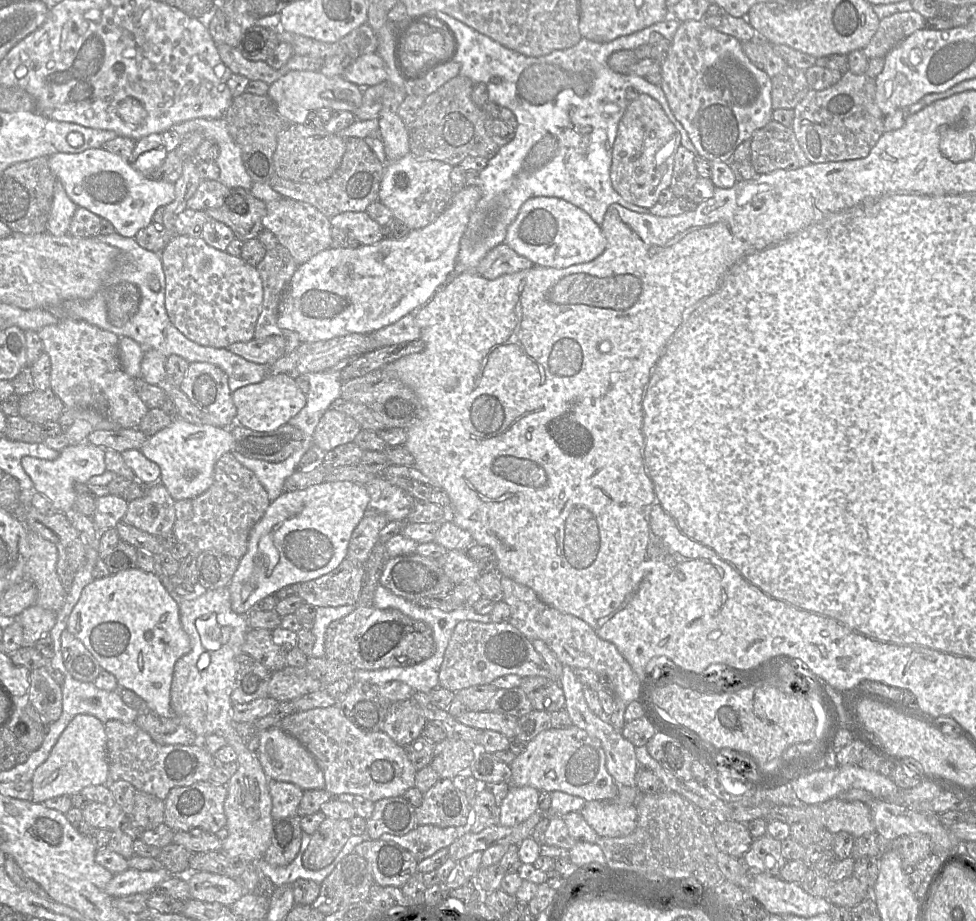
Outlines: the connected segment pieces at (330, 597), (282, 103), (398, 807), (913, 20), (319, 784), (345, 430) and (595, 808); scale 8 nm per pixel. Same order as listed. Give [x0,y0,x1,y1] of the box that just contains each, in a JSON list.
[[296,558,363,608],[267,71,363,124],[366,796,417,840],[862,10,927,59],[258,727,325,791],[313,409,361,453],[580,801,637,837]]

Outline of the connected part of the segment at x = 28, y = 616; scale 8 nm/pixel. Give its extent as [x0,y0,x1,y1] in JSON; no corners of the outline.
[16,605,56,647]

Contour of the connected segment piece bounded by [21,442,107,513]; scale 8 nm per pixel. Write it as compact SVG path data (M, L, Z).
M88 442L66 446L54 460L24 456L21 465L32 480L35 491L49 499L56 512L62 513L74 508L77 496L76 484L87 484L91 477L102 475L107 470L105 450Z

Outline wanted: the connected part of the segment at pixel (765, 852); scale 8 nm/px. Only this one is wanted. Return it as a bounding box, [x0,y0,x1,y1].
[742,834,786,876]

